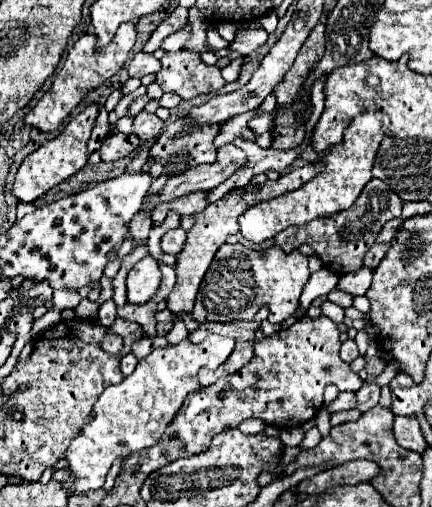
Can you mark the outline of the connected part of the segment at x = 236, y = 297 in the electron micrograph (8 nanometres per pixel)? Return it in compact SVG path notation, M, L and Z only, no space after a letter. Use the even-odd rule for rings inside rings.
M222 244L210 264L210 270L204 276L192 318L198 322L254 320L254 314L266 304L270 308L270 322L280 324L298 308L298 298L308 280L308 258L298 250L286 254L278 246L270 246L266 250L250 250L242 244Z

